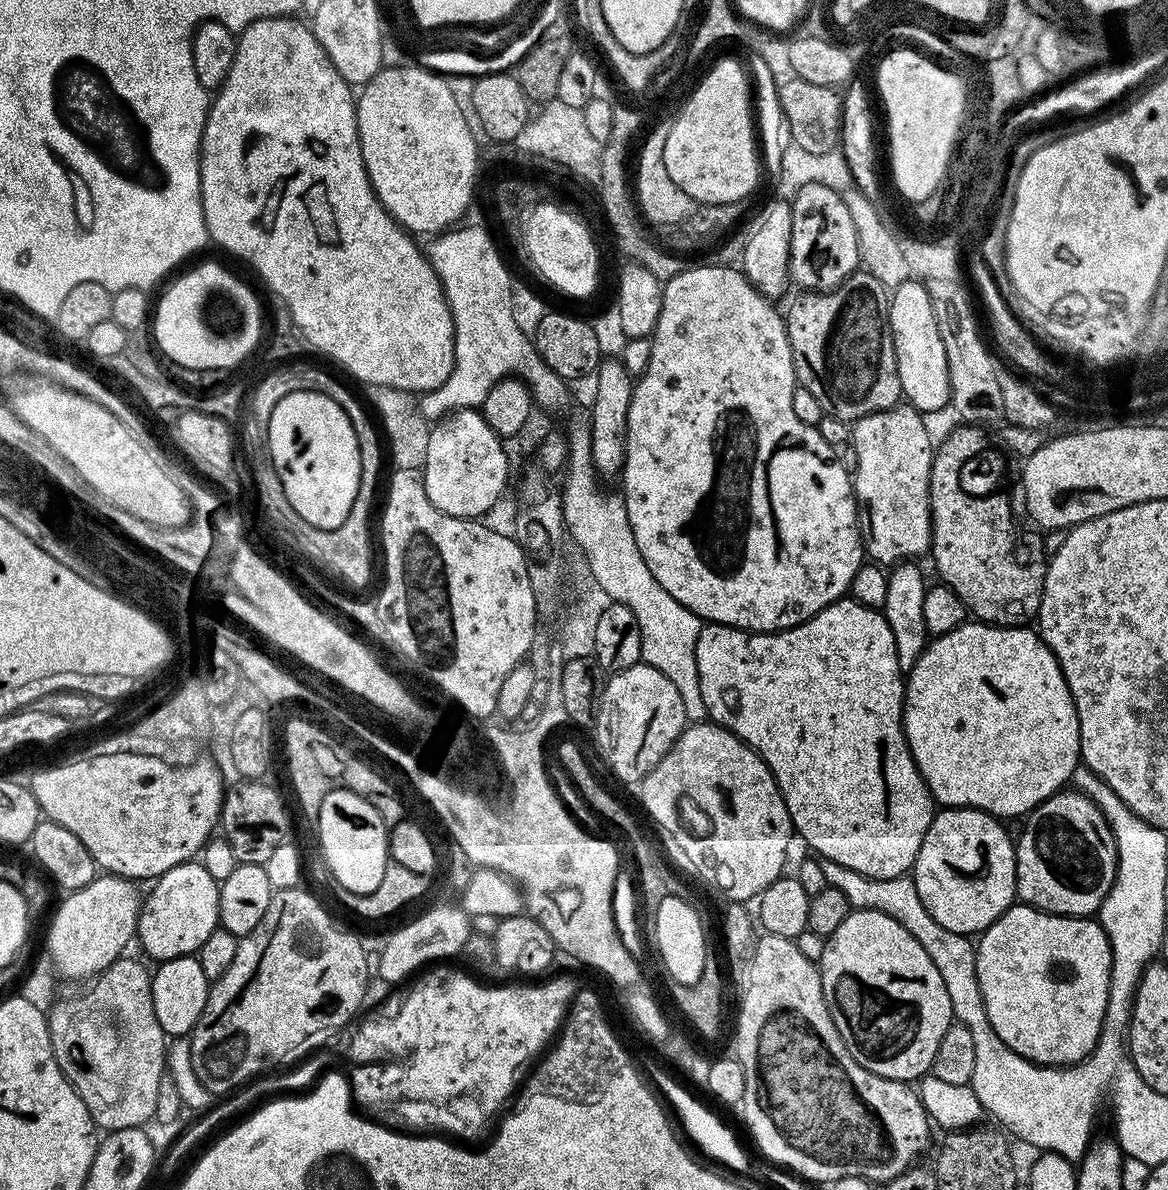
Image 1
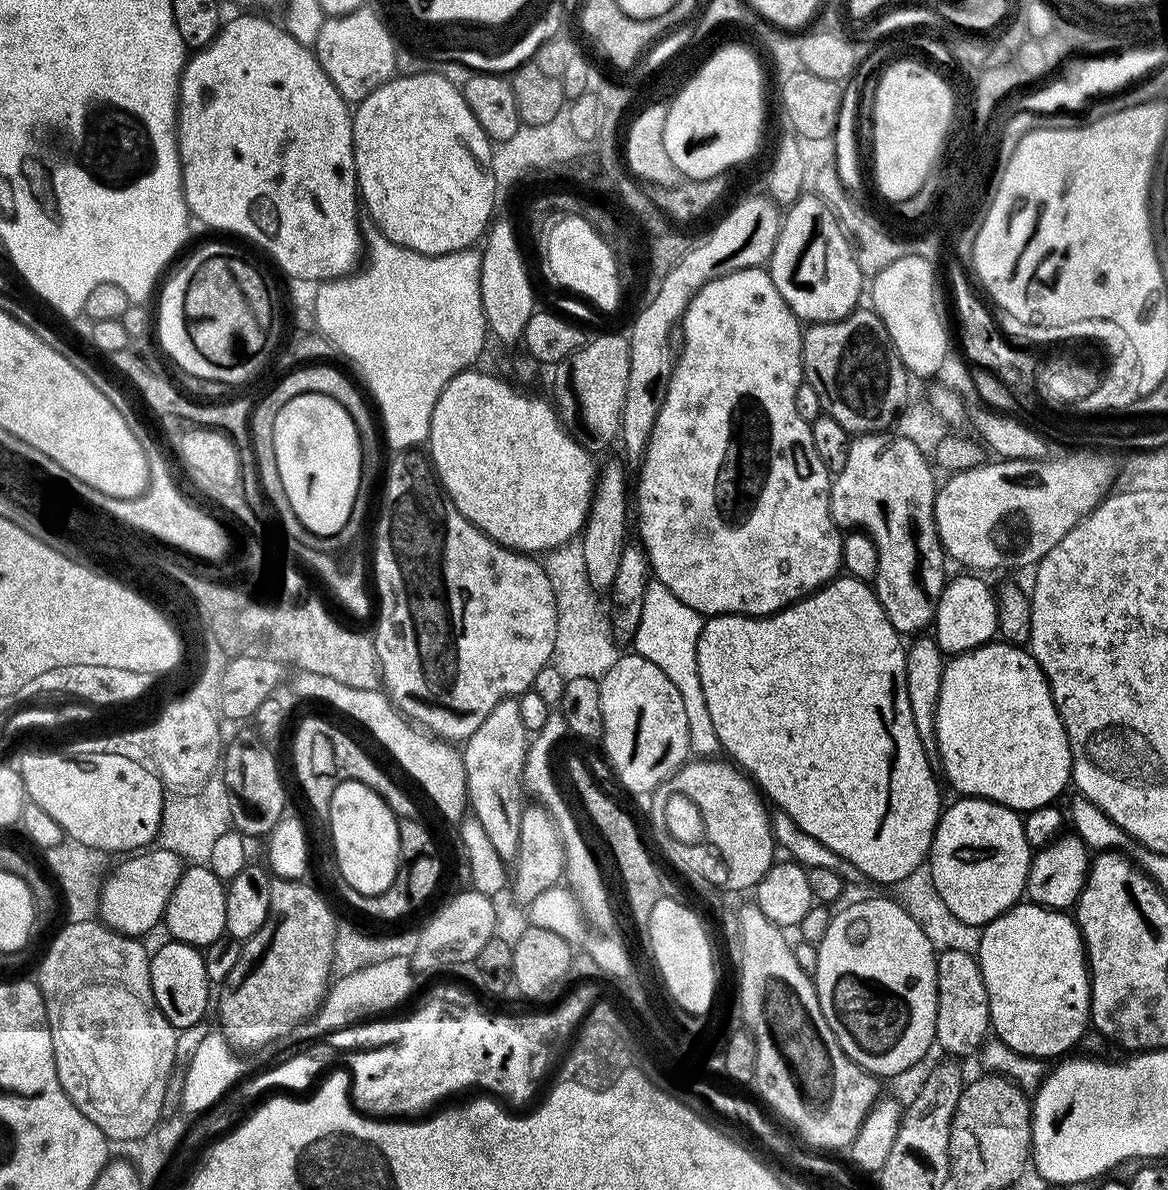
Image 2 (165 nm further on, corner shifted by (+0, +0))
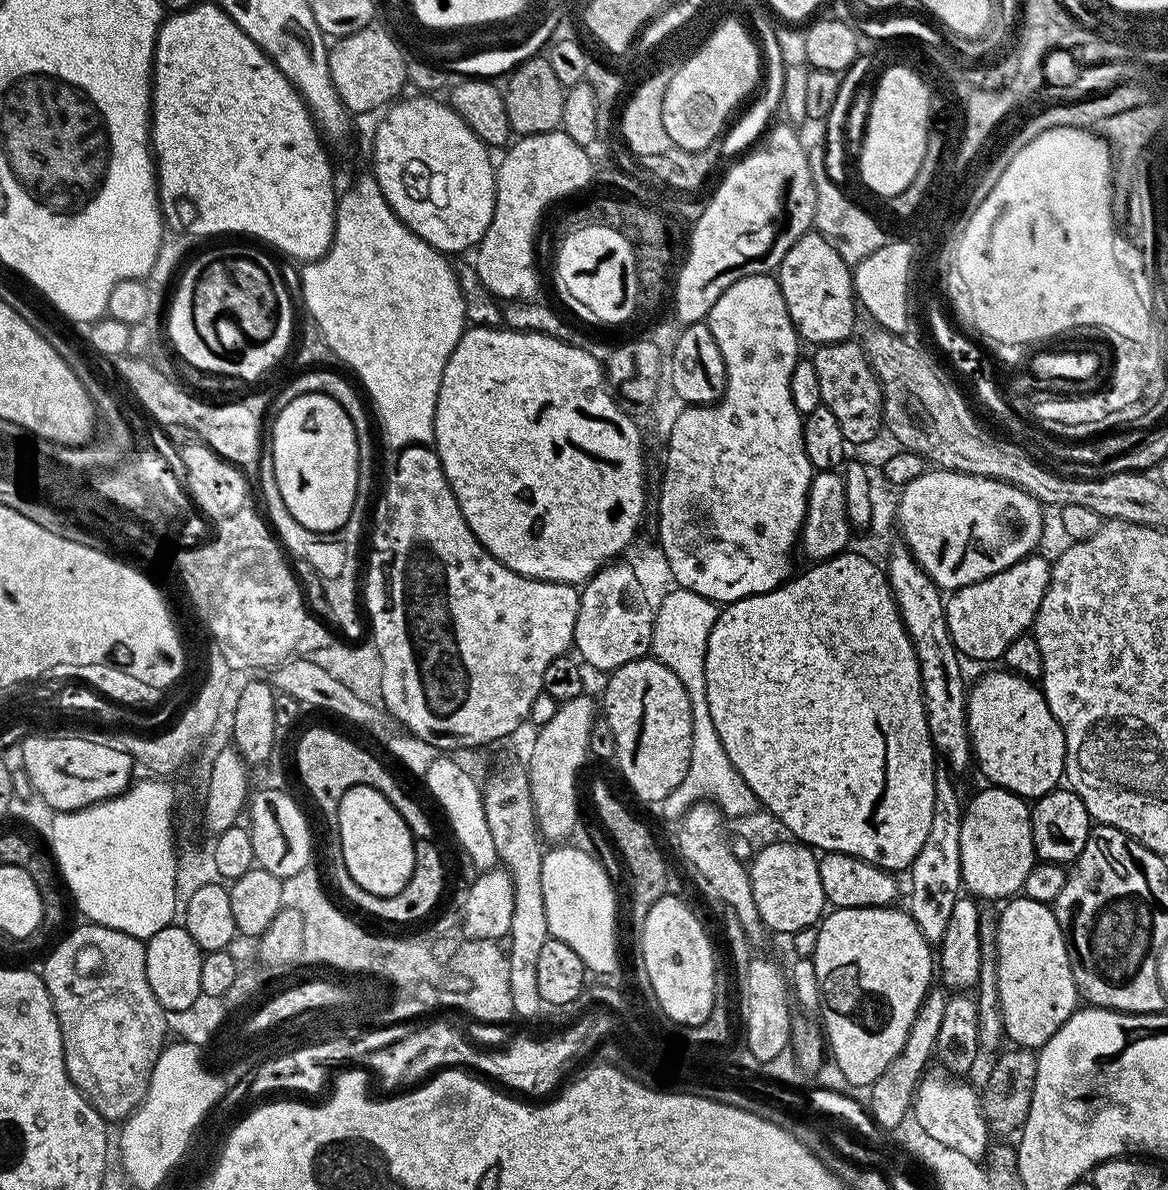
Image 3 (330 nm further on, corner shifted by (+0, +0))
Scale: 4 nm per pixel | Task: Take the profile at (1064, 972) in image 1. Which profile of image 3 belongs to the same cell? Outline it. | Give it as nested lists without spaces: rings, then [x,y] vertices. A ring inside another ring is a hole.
[[[1012,898],[1001,908],[996,921],[996,982],[1004,1036],[1012,1039],[1013,1045],[1039,1050],[1078,1008],[1072,957],[1049,905]]]

